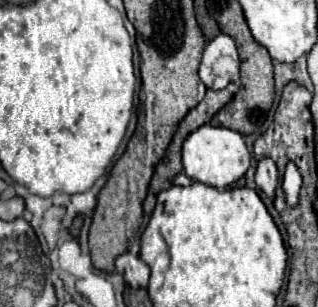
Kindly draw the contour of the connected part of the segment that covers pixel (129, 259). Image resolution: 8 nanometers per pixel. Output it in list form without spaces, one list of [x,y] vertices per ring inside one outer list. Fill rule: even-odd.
[[[124,252],[122,256],[116,258],[116,272],[124,276],[124,280],[132,288],[146,288],[148,278],[150,278],[150,268],[134,254]]]

